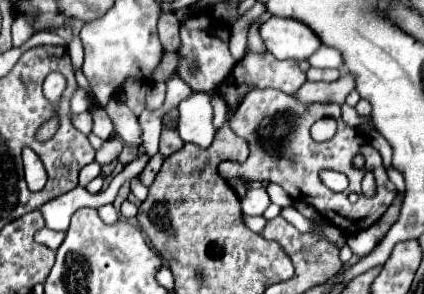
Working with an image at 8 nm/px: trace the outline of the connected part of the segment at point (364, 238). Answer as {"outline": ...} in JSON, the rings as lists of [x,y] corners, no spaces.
{"outline":[[[395,197],[395,201],[391,203],[391,207],[385,211],[385,215],[383,215],[375,225],[371,225],[369,229],[365,229],[365,231],[361,231],[361,233],[349,235],[347,245],[353,249],[353,253],[357,253],[357,255],[369,255],[369,253],[375,249],[375,245],[379,243],[379,239],[381,239],[381,237],[389,231],[389,227],[397,221],[399,205],[401,205],[399,199],[401,199],[401,197]]]}

